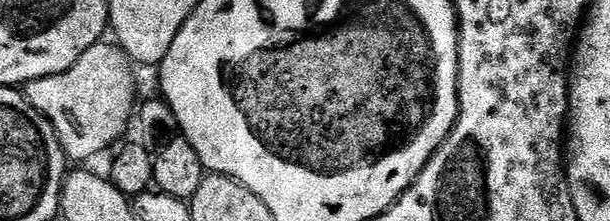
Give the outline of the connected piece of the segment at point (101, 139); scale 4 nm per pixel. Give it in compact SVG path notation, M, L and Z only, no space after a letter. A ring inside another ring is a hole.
M106 40L98 41L73 67L69 67L64 73L49 75L45 79L37 79L29 82L25 87L27 102L41 115L49 119L49 123L57 131L57 139L63 148L63 154L75 163L87 163L90 157L95 157L98 153L103 153L123 132L127 129L127 124L132 124L133 114L137 109L135 101L135 73L133 62L118 44L110 43Z

